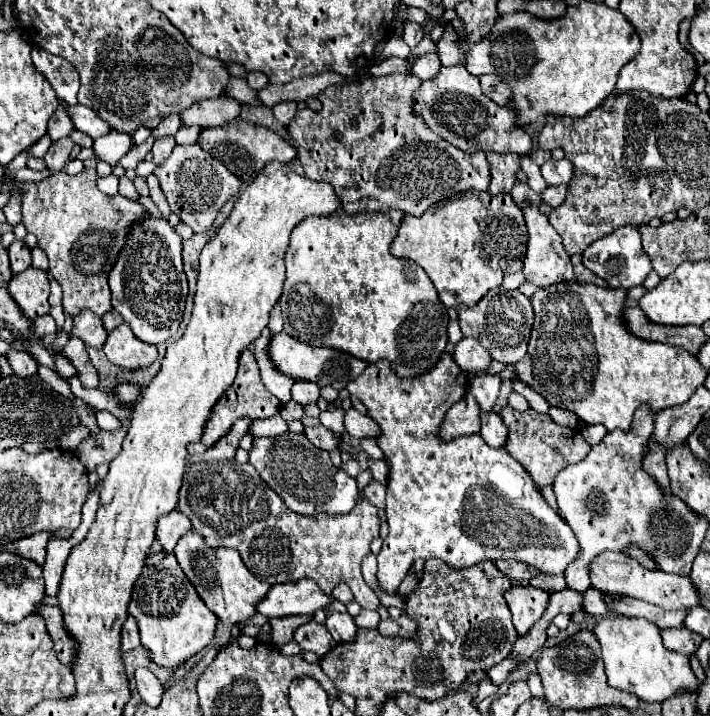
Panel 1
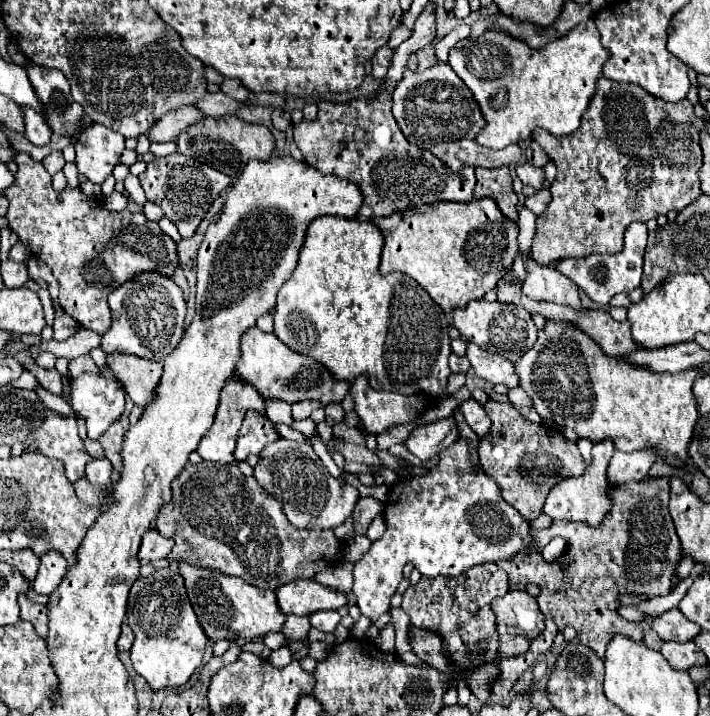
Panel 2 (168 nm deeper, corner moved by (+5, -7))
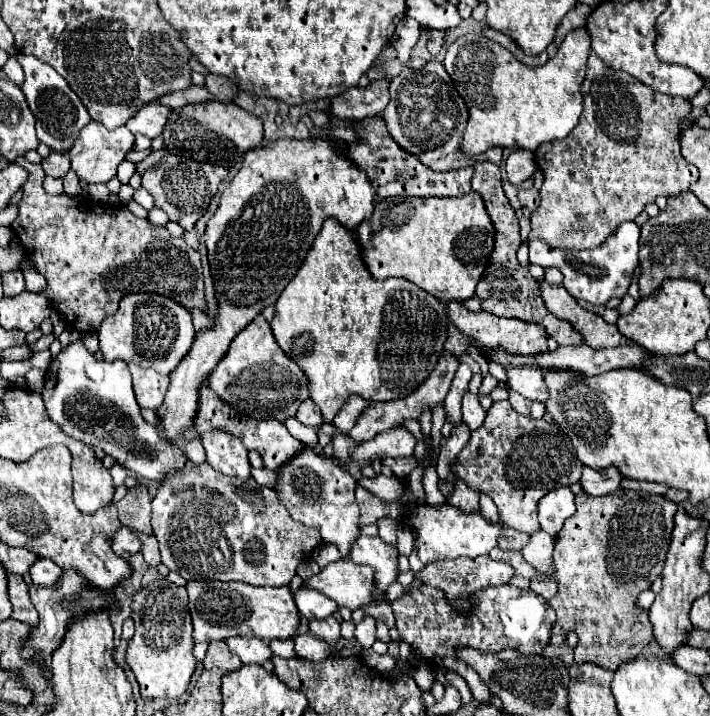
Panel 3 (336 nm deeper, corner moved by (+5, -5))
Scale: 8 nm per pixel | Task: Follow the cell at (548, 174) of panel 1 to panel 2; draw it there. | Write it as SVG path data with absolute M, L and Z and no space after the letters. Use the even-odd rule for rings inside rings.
M523 164L517 168L517 176L523 180L523 184L527 186L533 186L535 190L543 188L543 182L545 182L545 172L543 168L535 168L531 164Z

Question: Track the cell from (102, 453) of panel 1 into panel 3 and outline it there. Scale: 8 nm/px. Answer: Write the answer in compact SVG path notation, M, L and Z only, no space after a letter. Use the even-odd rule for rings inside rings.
M137 484L135 488L131 488L127 496L117 502L117 510L119 510L121 526L127 526L135 532L143 532L147 536L153 534L151 520L149 520L151 518L151 498L143 484Z

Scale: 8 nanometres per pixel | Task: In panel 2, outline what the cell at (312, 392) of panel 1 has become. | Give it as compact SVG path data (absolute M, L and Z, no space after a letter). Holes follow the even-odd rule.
M303 400L303 402L297 402L293 404L293 418L295 420L303 420L303 418L309 418L313 410L321 408L323 404L317 404L317 400Z

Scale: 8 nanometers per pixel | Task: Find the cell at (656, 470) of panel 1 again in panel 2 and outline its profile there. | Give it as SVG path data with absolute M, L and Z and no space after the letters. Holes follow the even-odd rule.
M645 478L639 482L625 482L609 490L613 510L603 518L599 528L589 528L581 522L557 520L547 528L549 540L563 536L569 540L569 552L561 560L545 562L541 556L521 554L511 560L497 562L509 576L509 584L519 588L525 584L537 584L541 594L537 598L541 612L551 614L557 628L573 626L583 646L597 652L601 658L609 640L615 634L629 636L641 642L643 628L637 622L627 622L617 616L619 594L669 594L671 574L679 562L679 538L675 534L673 520L667 510L669 480ZM629 520L629 522L627 522ZM561 602L561 604L551 604Z

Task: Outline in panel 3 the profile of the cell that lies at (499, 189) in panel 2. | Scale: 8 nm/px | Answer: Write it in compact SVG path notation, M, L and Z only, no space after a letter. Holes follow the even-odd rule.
M477 162L471 178L471 186L473 190L483 198L483 204L487 208L487 214L495 226L495 246L493 246L493 256L489 256L489 264L487 270L483 272L475 296L481 300L481 310L489 312L489 314L497 314L497 316L505 316L505 318L517 318L523 322L539 322L545 326L547 334L551 338L555 338L555 342L559 346L571 346L571 344L583 344L581 334L577 334L577 330L573 330L573 326L561 318L557 318L555 314L551 314L539 294L539 284L535 282L535 278L529 274L527 266L521 266L517 262L517 248L519 248L519 222L515 216L515 210L509 206L503 188L501 188L501 170L499 166L491 164L491 162Z

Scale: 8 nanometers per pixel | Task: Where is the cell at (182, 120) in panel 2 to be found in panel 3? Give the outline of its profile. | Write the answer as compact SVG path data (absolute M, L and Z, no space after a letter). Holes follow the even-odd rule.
M149 102L149 106L141 106L141 110L137 110L137 114L133 114L133 118L129 118L129 122L125 124L133 134L143 134L147 138L157 138L163 132L163 126L167 122L169 116L169 108Z

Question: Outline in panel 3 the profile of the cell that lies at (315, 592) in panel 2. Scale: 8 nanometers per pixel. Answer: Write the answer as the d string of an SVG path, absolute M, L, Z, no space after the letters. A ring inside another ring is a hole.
M341 558L339 562L325 566L305 584L349 610L385 602L387 598L387 592L381 592L381 598L373 598L373 570L369 570L369 566L355 566L351 558Z

